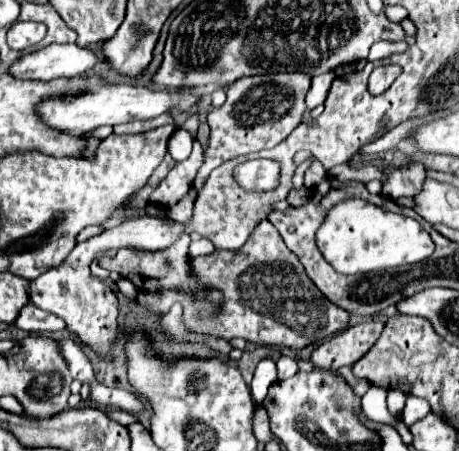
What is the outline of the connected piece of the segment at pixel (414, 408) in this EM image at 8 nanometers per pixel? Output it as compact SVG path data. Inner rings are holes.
M408 396L406 406L404 406L404 410L402 410L402 420L406 422L406 426L410 426L410 424L418 422L420 418L424 418L426 412L430 412L430 404L428 404L424 398Z

